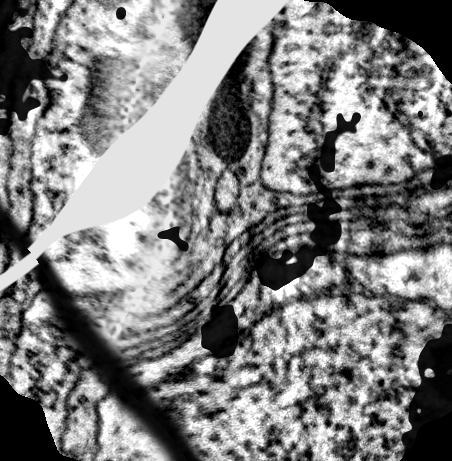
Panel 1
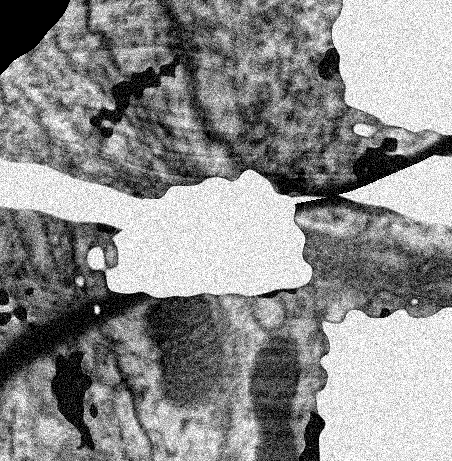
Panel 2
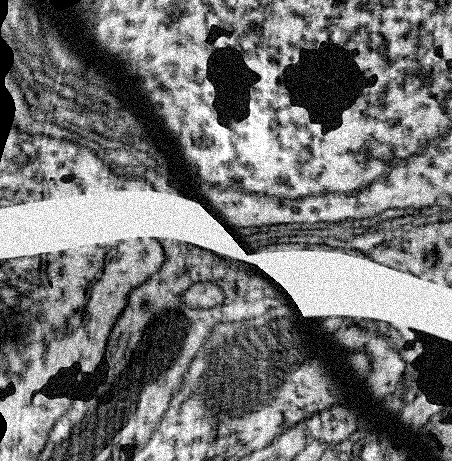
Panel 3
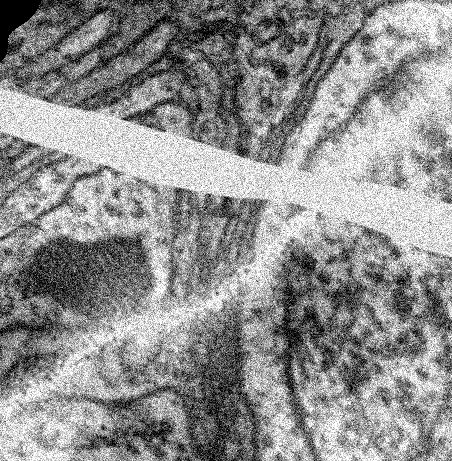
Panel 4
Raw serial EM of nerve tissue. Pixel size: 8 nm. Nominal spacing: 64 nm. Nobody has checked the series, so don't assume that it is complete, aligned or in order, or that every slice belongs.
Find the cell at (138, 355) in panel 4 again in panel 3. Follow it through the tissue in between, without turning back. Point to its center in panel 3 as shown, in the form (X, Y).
(207, 295)

